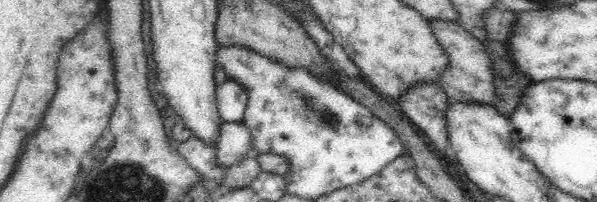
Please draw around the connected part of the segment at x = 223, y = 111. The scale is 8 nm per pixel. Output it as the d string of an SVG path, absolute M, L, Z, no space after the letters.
M226 78L216 87L216 102L222 121L241 122L247 107L247 90L243 84Z

